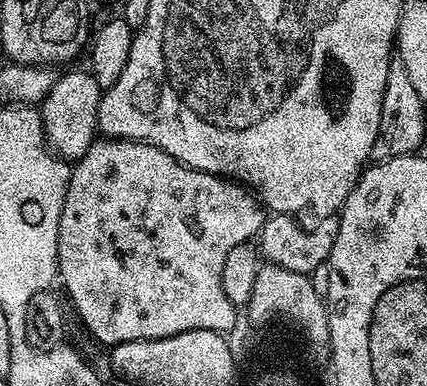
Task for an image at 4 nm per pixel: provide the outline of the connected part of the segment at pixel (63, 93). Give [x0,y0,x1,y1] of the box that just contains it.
[39,70,103,162]

